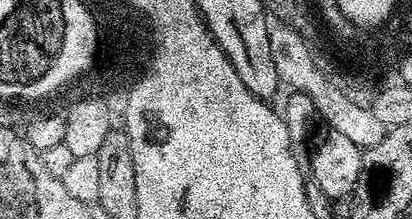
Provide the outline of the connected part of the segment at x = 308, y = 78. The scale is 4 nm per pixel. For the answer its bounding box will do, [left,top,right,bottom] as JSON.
[270,24,388,148]

